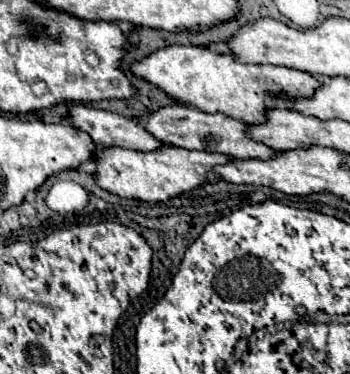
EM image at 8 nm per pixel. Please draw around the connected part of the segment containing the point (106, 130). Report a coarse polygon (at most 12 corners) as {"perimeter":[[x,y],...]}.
{"perimeter":[[74,104],[70,122],[98,146],[152,152],[164,146],[142,124]]}

